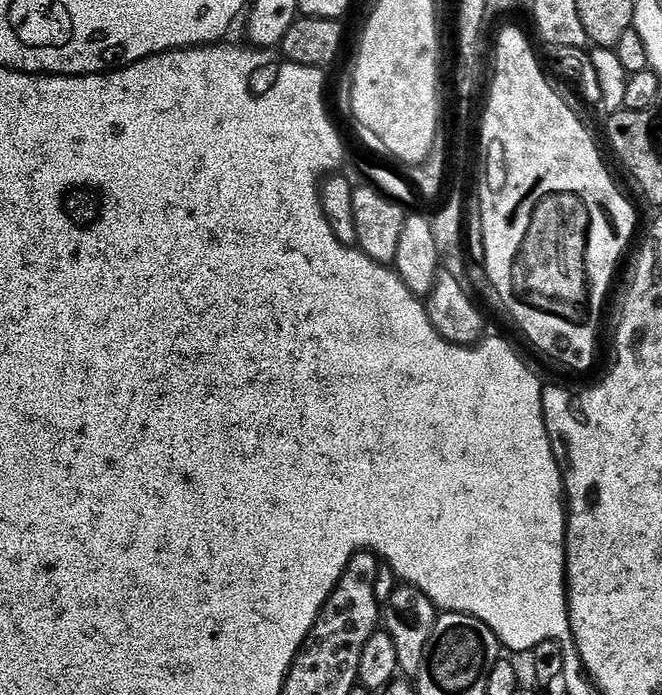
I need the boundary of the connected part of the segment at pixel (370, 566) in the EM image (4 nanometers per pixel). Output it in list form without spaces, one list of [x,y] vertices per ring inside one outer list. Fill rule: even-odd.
[[[357,552],[355,558],[350,562],[347,571],[344,572],[344,577],[340,580],[339,586],[337,586],[335,592],[328,599],[328,605],[324,609],[323,616],[321,616],[319,622],[313,628],[308,644],[312,646],[315,646],[315,644],[361,644],[362,646],[369,646],[370,641],[377,635],[376,627],[379,624],[381,627],[382,624],[380,600],[376,597],[376,592],[378,593],[377,577],[378,557],[376,553]]]

